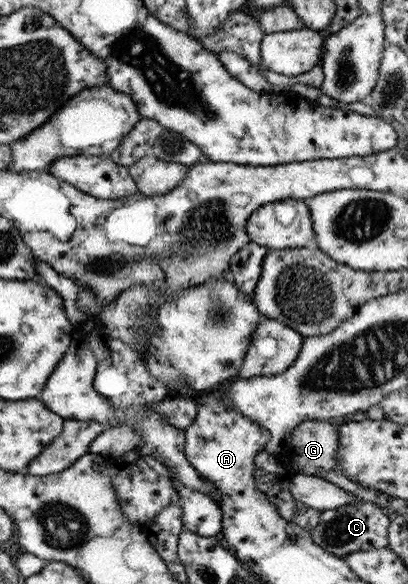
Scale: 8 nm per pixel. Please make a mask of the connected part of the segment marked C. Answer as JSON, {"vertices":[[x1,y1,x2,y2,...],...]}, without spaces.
{"vertices":[[360,501,341,508,320,511,318,525,310,530,313,544,317,544,328,554,345,557,351,552,369,548,383,548,387,544,388,516,385,509]]}

